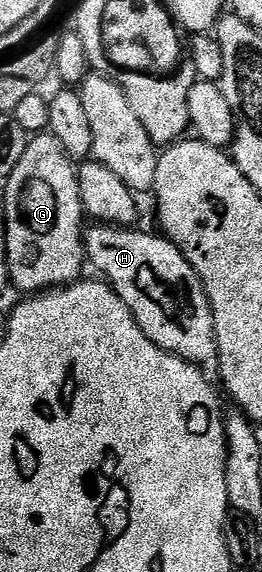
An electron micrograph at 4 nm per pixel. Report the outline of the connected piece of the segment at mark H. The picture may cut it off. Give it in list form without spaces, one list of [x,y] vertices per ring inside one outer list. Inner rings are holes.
[[[107,222],[97,223],[84,233],[84,250],[89,265],[96,267],[101,277],[112,285],[112,289],[126,302],[130,314],[138,322],[142,334],[157,344],[163,352],[171,356],[181,356],[197,366],[215,365],[218,360],[216,350],[216,327],[212,317],[212,307],[204,292],[204,284],[190,266],[190,262],[180,253],[179,248],[163,234],[135,232],[132,226],[117,226]]]

